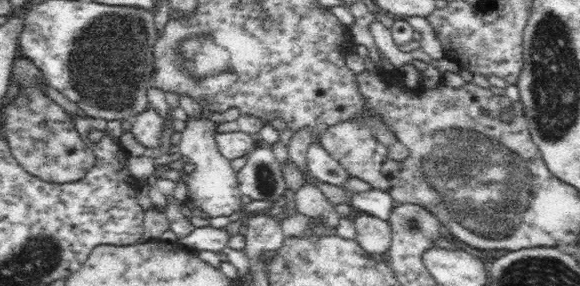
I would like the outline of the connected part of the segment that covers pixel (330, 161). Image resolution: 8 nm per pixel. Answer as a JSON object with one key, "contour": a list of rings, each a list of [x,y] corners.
{"contour":[[[318,139],[308,146],[306,165],[309,173],[323,183],[343,187],[350,179],[349,173],[328,154]]]}

